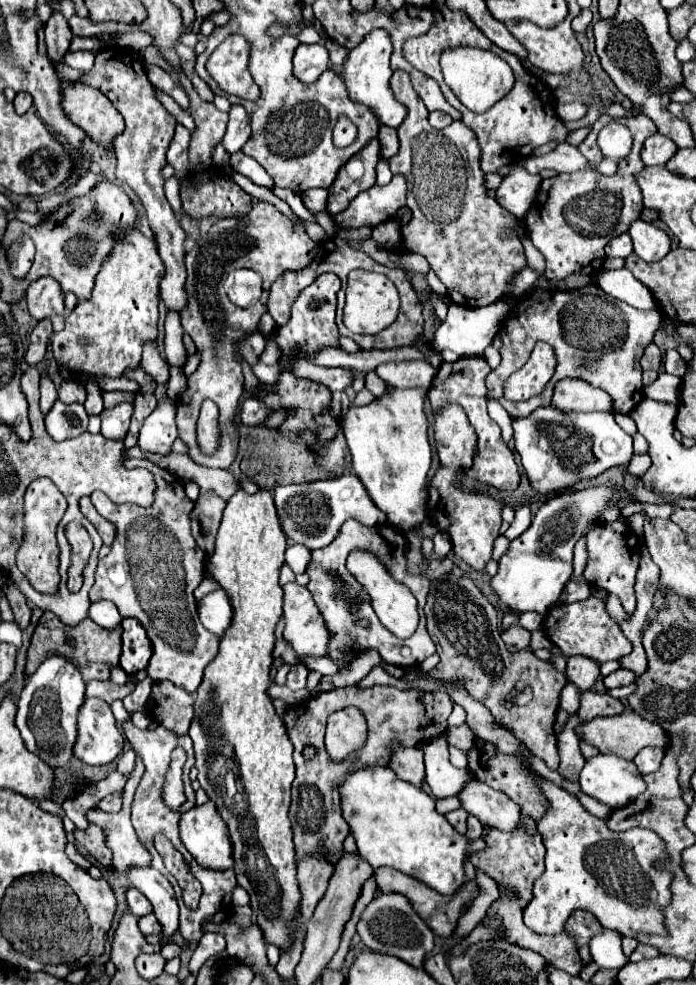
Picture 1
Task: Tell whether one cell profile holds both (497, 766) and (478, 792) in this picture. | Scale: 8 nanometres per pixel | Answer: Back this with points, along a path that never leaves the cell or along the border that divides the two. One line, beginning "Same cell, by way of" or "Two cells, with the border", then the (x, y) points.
Two cells, with the border (473, 778), (484, 782), (487, 786), (498, 789), (498, 791), (504, 792), (507, 796), (514, 799), (522, 808), (523, 820)

